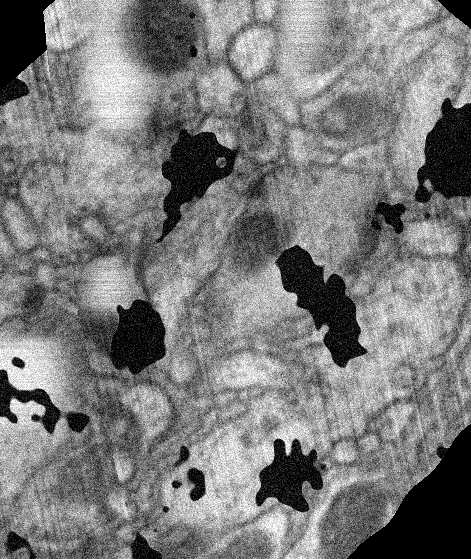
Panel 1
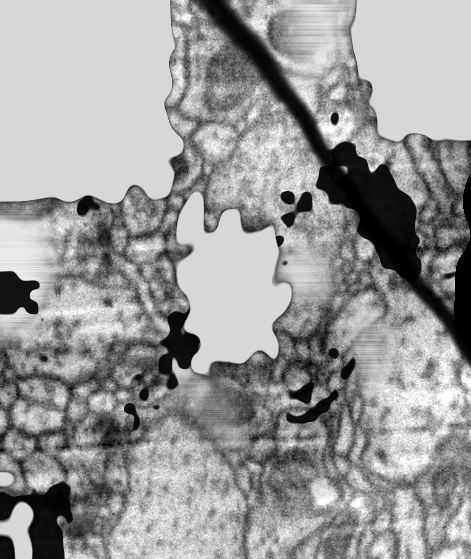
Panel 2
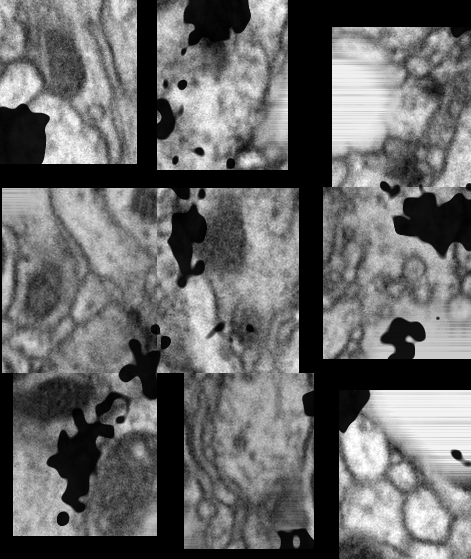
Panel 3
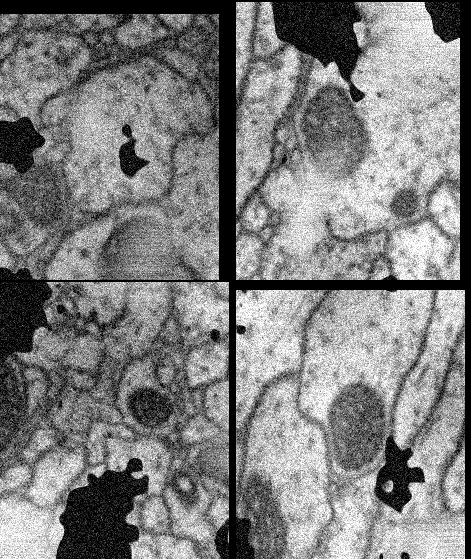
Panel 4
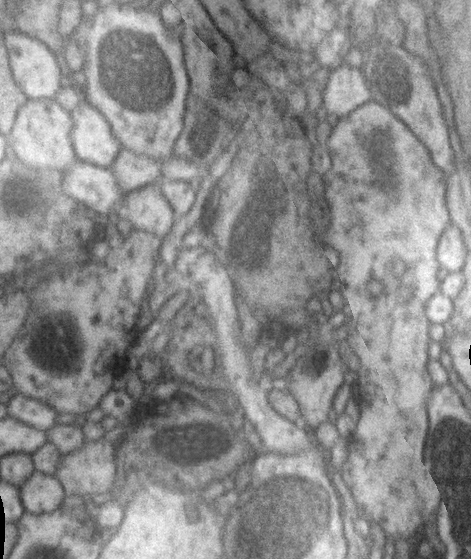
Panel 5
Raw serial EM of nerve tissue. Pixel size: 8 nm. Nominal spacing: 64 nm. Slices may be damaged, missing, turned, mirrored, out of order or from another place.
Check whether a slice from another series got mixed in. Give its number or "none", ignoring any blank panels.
4

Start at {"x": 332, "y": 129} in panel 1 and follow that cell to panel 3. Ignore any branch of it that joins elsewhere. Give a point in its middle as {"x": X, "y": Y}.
{"x": 46, "y": 283}

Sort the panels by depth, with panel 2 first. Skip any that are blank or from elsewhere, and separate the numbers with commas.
2, 1, 3, 5

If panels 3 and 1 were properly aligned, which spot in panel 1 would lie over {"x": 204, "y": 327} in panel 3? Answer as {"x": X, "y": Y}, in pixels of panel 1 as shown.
{"x": 188, "y": 279}

